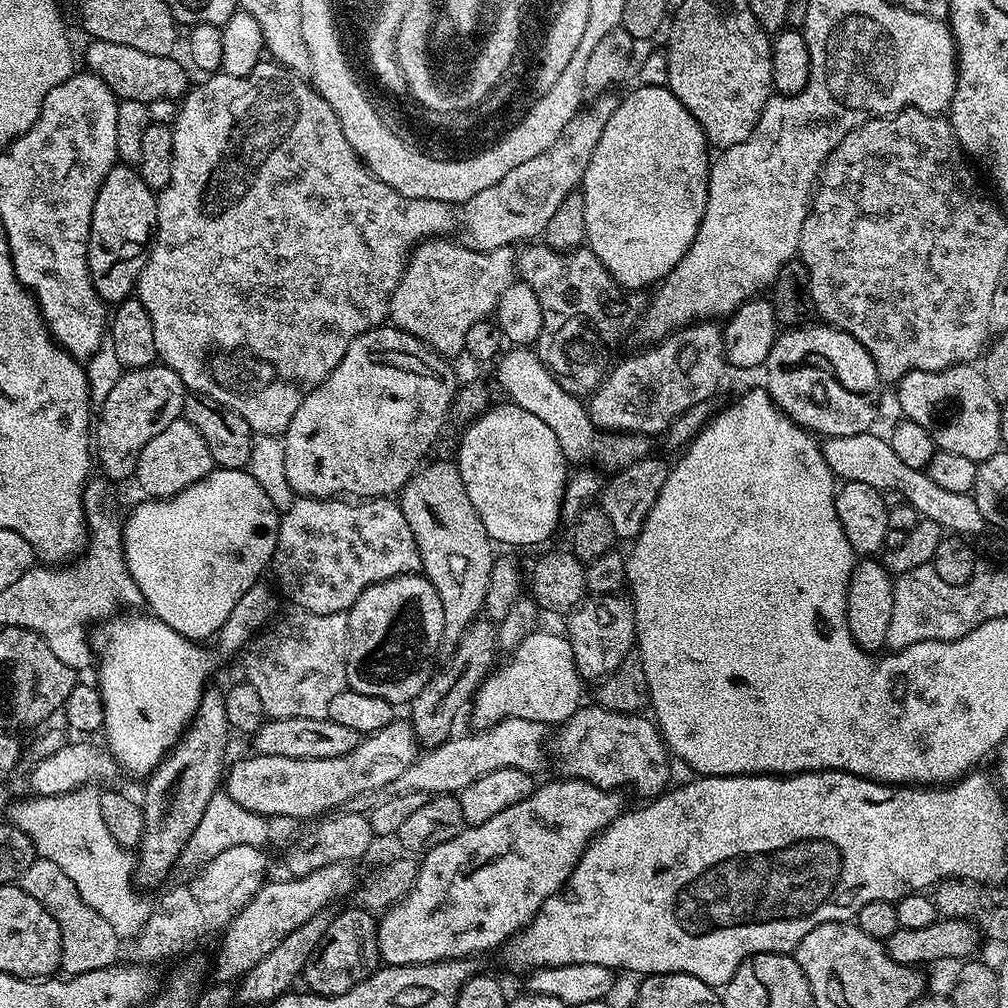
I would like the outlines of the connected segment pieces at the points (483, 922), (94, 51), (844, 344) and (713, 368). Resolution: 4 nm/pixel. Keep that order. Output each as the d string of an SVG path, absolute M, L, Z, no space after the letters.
M559 779L541 788L533 787L530 798L494 814L490 822L464 827L450 842L423 853L414 886L379 917L376 925L378 950L385 965L397 968L472 958L475 952L507 945L521 928L531 924L546 898L567 884L592 837L610 826L626 808L619 791L599 788L585 780Z
M92 40L84 60L87 71L101 76L110 90L120 100L130 102L158 102L158 98L179 101L189 91L188 76L182 65L172 56L146 54L134 46L115 44L113 40Z
M809 322L798 328L781 331L779 335L777 335L774 346L762 366L762 373L763 372L764 381L762 381L762 384L770 394L773 402L800 428L807 428L809 432L815 434L817 437L853 436L854 434L862 434L863 432L869 431L869 429L873 427L872 423L876 420L876 407L880 404L880 387L882 387L882 381L878 370L874 366L874 358L870 358L866 346L862 346L862 342L858 342L850 334L846 334L842 330L833 328L832 325L823 322Z
M697 322L688 325L687 328L678 328L663 340L657 340L644 346L641 352L636 352L633 356L628 356L616 369L609 371L601 380L600 385L595 392L591 393L590 399L587 401L586 407L590 418L596 424L597 428L611 430L613 432L642 432L645 434L663 433L670 422L674 422L674 418L678 418L678 414L682 414L682 410L690 410L690 406L698 406L698 402L706 402L715 397L715 392L720 388L720 379L724 376L724 368L726 369L726 361L724 359L724 334L721 325L716 322Z

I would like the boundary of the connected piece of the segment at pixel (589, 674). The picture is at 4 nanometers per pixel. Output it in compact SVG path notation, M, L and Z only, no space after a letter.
M589 595L580 605L572 609L568 619L568 641L574 650L576 669L580 671L581 681L603 681L618 670L618 666L630 655L636 643L636 612L632 609L631 599L627 595L614 596Z

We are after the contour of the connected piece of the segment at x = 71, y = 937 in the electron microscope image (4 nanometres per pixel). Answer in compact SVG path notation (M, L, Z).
M37 859L30 862L30 867L26 874L22 874L18 881L18 886L30 894L58 922L58 930L62 938L62 954L60 955L60 968L63 969L69 977L78 974L86 974L90 970L102 970L111 968L117 963L116 955L120 952L122 938L114 934L114 926L98 914L98 910L90 910L86 902L82 902L82 894L78 894L78 886L70 882L70 874L58 866L58 862Z

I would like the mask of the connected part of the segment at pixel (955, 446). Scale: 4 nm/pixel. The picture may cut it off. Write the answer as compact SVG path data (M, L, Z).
M955 364L941 372L907 372L895 385L896 400L903 419L918 422L936 443L937 449L962 454L979 462L1001 451L1000 410L1002 405L990 394L986 378L979 367Z

